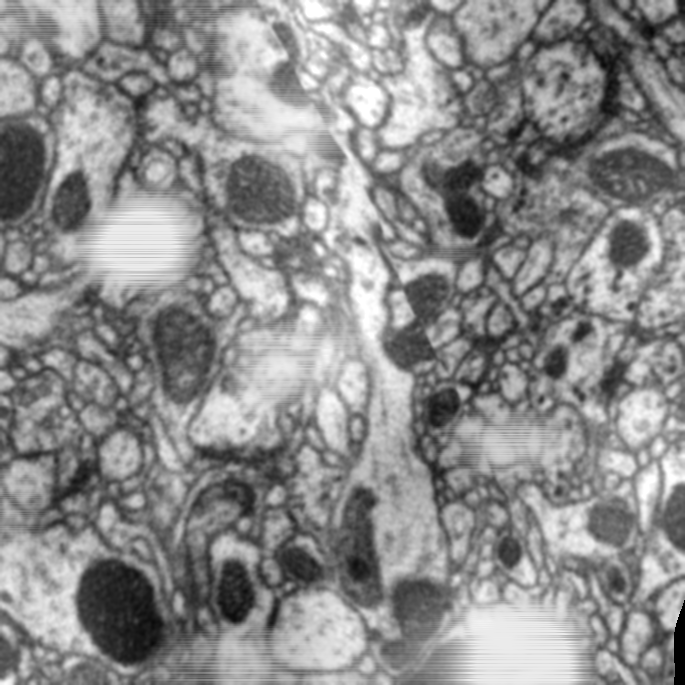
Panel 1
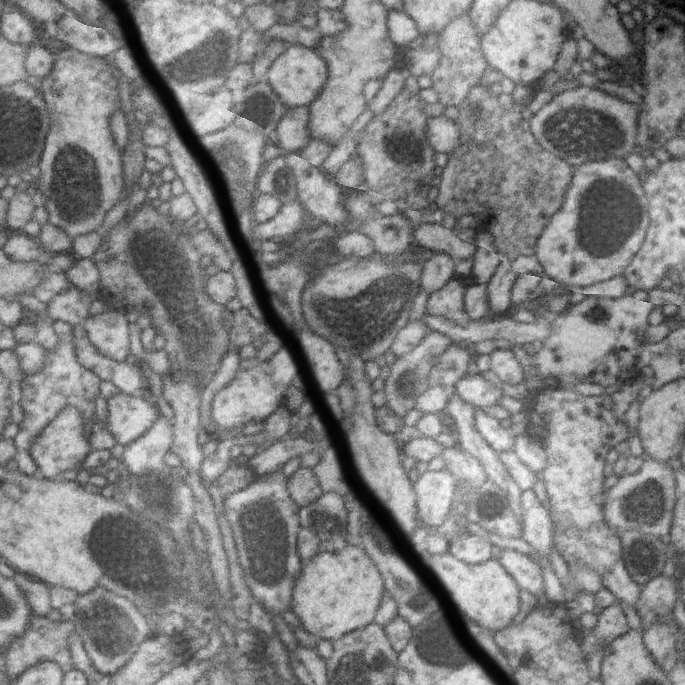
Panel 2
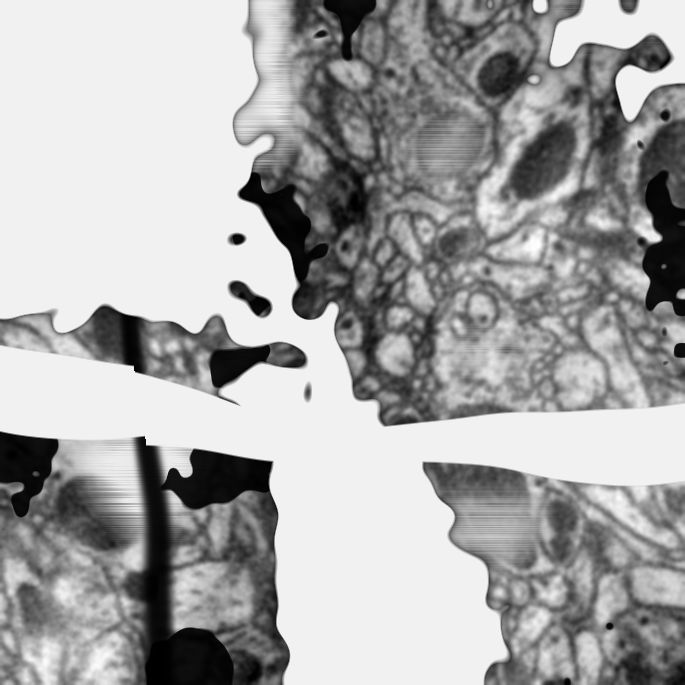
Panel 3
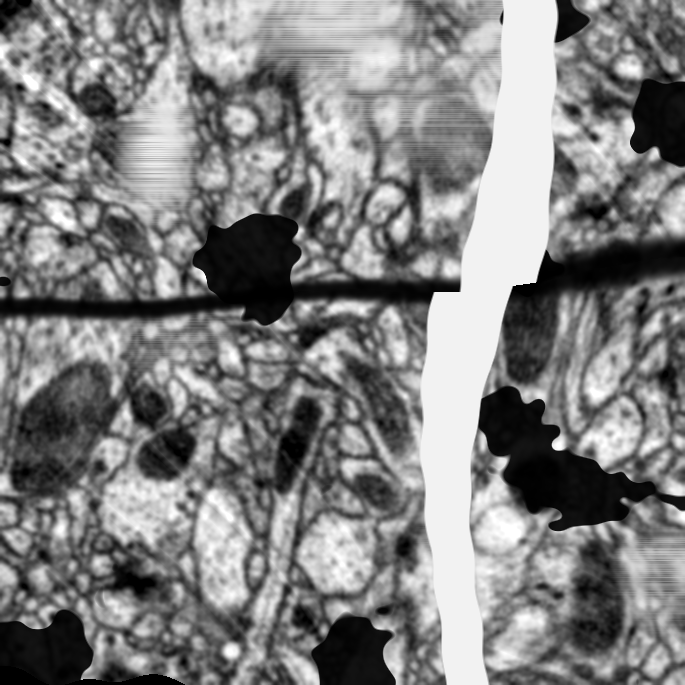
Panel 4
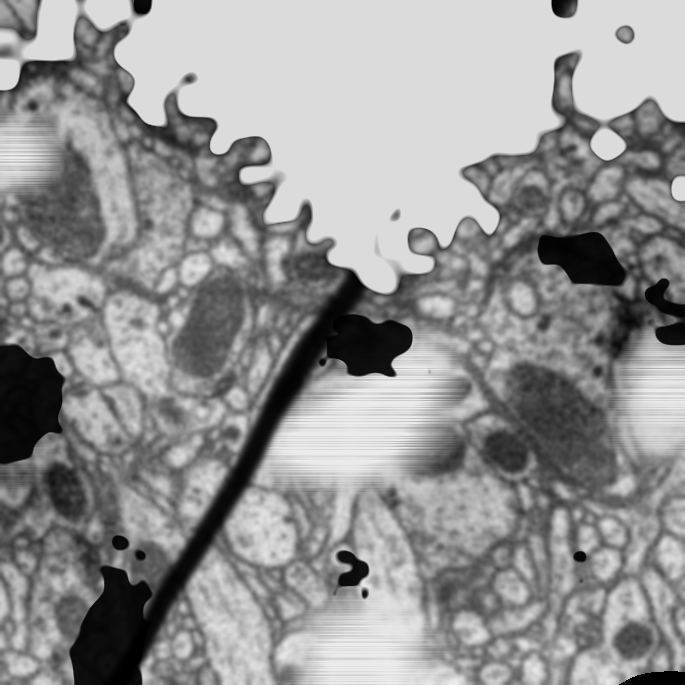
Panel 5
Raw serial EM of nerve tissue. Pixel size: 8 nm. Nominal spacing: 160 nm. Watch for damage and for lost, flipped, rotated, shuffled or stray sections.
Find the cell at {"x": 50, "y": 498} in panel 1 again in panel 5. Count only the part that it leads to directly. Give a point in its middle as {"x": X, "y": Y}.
{"x": 90, "y": 416}

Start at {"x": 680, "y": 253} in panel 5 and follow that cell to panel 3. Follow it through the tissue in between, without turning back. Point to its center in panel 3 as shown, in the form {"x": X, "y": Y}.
{"x": 599, "y": 324}

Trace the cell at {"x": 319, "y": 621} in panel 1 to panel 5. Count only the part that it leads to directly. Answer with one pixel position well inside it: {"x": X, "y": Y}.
{"x": 261, "y": 529}

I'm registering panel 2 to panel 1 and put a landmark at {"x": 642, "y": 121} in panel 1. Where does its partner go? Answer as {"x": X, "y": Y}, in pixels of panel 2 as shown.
{"x": 600, "y": 79}

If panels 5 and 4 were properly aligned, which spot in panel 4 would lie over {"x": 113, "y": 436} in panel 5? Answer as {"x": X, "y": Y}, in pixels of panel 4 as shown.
{"x": 587, "y": 451}

